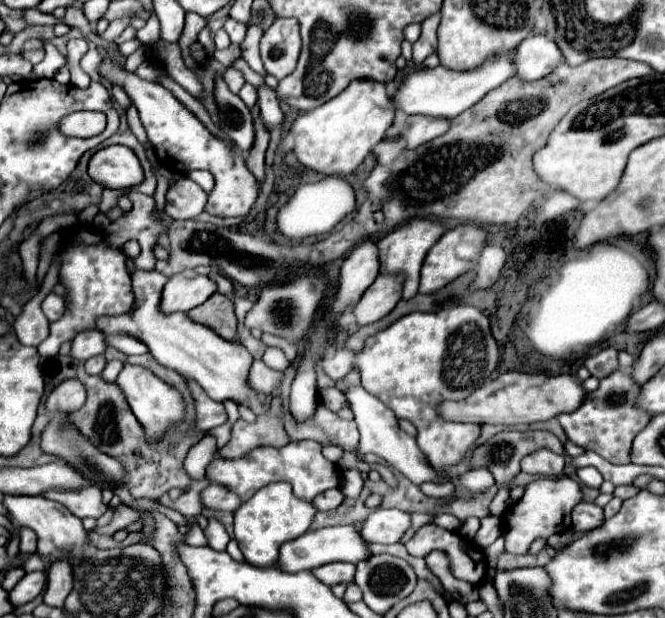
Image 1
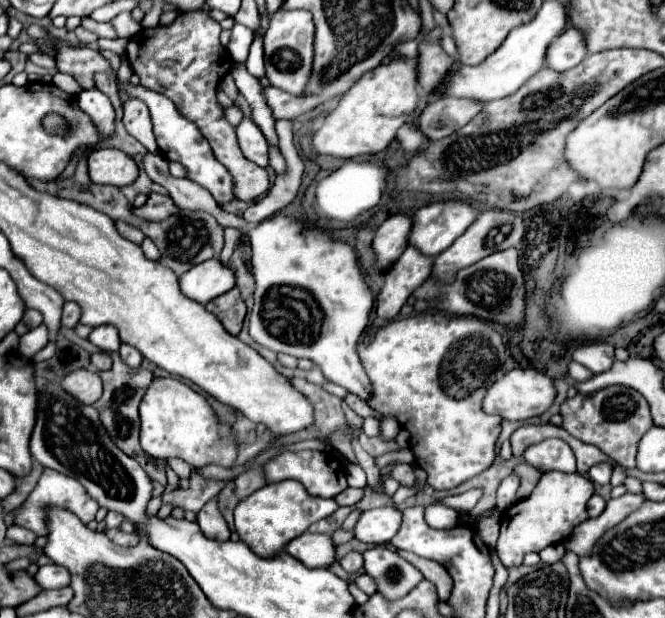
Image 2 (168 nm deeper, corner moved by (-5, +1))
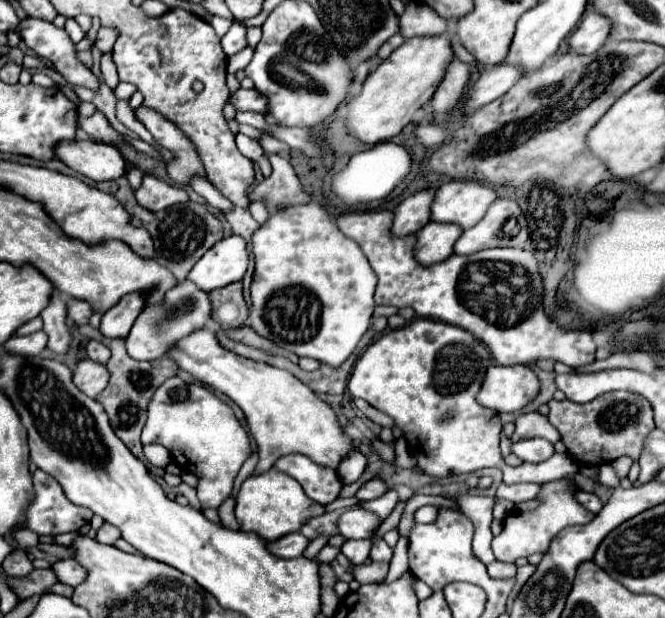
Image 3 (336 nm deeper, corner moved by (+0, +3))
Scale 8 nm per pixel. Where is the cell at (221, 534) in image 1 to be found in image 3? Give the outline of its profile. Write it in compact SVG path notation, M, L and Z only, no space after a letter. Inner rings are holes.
M177 376L157 388L149 404L141 442L165 446L181 470L197 474L197 498L201 508L219 508L229 498L237 472L251 456L249 436L231 406L221 402L205 384L187 384Z

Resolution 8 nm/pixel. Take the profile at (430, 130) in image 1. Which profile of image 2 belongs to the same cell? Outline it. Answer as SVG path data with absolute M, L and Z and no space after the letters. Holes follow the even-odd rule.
M434 100L422 110L418 118L420 130L428 140L450 136L468 124L480 108L482 104L474 104L474 100Z

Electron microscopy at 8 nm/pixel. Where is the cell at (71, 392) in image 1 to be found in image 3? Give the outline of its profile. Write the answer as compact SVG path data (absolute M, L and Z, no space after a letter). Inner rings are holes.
M81 360L73 374L73 382L89 398L97 398L109 384L109 370L93 360Z

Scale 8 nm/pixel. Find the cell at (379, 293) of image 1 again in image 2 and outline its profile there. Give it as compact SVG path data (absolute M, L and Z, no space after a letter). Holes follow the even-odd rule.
M406 248L400 260L384 276L384 286L376 298L376 316L392 320L406 304L408 296L430 276L432 258L422 256L416 248Z

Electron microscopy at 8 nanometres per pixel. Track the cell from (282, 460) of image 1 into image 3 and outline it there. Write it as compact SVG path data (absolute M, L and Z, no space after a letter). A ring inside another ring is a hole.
M289 454L275 464L277 470L293 476L305 490L305 494L317 504L333 502L341 492L337 472L325 470L301 454Z

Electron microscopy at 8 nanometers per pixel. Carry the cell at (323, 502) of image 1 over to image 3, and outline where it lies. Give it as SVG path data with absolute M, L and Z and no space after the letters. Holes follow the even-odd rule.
M375 478L375 480L369 480L367 484L361 486L361 490L357 492L357 498L359 498L359 500L375 500L375 498L383 496L387 490L389 490L387 482Z

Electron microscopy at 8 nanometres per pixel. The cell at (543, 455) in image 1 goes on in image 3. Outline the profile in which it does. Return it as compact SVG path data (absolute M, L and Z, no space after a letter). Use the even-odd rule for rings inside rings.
M533 438L533 440L519 440L511 446L511 452L521 458L523 462L545 462L549 460L555 450L553 444L549 444L549 440L541 440L541 438Z

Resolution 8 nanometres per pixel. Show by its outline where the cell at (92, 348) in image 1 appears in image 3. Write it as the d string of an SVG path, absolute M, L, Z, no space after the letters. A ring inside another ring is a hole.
M143 292L123 296L111 310L107 310L103 314L101 328L99 328L101 334L109 336L109 338L125 338L143 308L145 308Z

